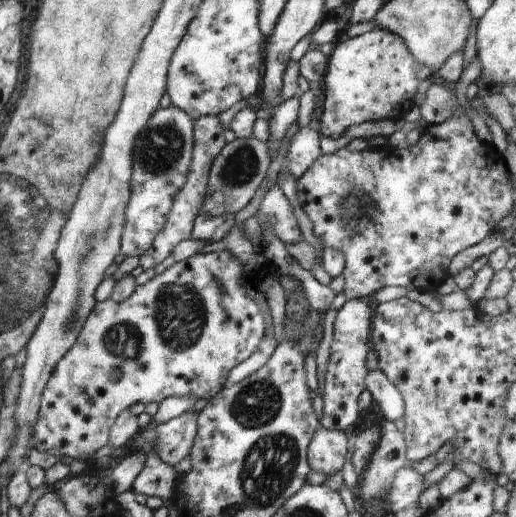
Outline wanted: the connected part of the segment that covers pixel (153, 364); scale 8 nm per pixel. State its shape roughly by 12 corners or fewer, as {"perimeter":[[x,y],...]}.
{"perimeter":[[228,250],[98,301],[32,445],[86,460],[116,416],[210,400],[264,337]]}

